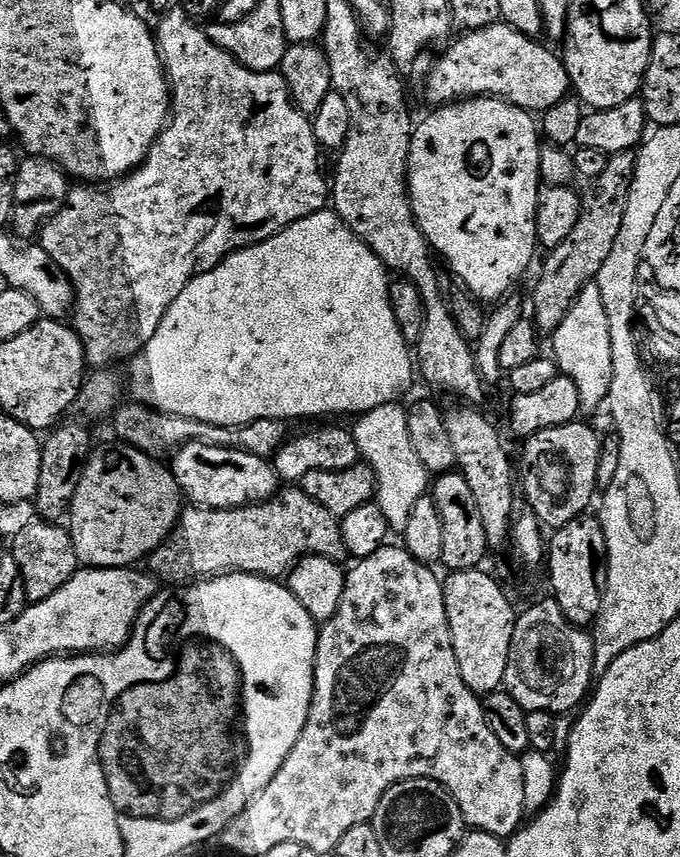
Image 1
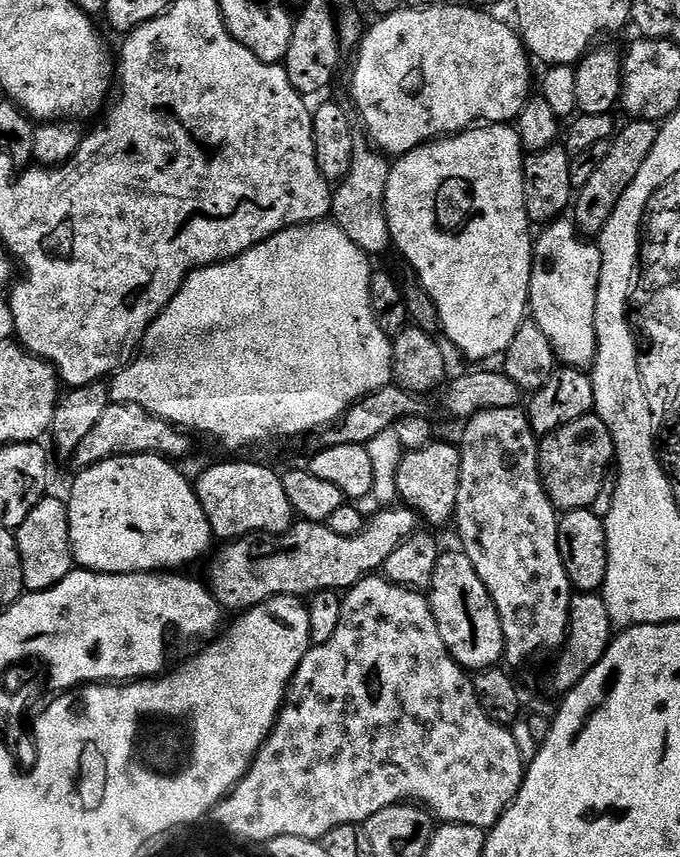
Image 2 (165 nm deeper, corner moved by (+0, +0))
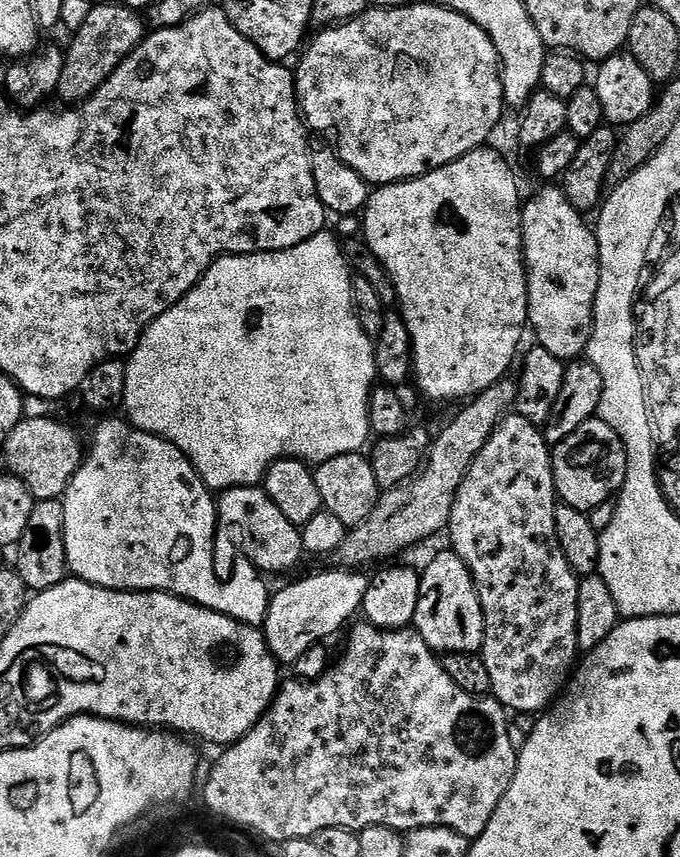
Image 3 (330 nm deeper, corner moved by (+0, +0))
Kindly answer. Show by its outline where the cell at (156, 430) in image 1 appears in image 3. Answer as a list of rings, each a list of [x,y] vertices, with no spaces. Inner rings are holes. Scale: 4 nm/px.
[[[32,416],[21,420],[18,426],[6,438],[2,446],[4,452],[4,464],[11,475],[16,476],[30,490],[32,499],[38,500],[59,500],[68,490],[68,483],[74,478],[74,474],[80,469],[80,461],[86,455],[85,445],[80,445],[80,440],[64,424],[51,420],[48,416]]]

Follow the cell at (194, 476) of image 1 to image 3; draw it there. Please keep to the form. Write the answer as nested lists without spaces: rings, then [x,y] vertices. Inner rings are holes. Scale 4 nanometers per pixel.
[[[263,487],[228,488],[219,493],[216,522],[223,539],[225,536],[248,559],[247,563],[261,573],[288,572],[300,559],[305,559],[300,528],[291,524],[286,514],[282,514],[282,510],[270,502]]]

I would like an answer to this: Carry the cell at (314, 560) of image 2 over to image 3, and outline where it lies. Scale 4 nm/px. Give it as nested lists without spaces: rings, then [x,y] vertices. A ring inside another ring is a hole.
[[[512,378],[499,380],[479,396],[467,401],[461,407],[464,409],[437,436],[435,433],[426,463],[420,471],[404,484],[381,491],[370,518],[349,531],[338,553],[338,560],[348,567],[345,569],[364,570],[367,564],[372,564],[375,560],[391,561],[388,560],[391,556],[396,556],[439,532],[441,535],[450,522],[450,510],[454,506],[458,486],[462,486],[462,478],[466,478],[466,470],[470,470],[478,450],[486,446],[490,434],[509,415],[515,403],[516,380]]]

